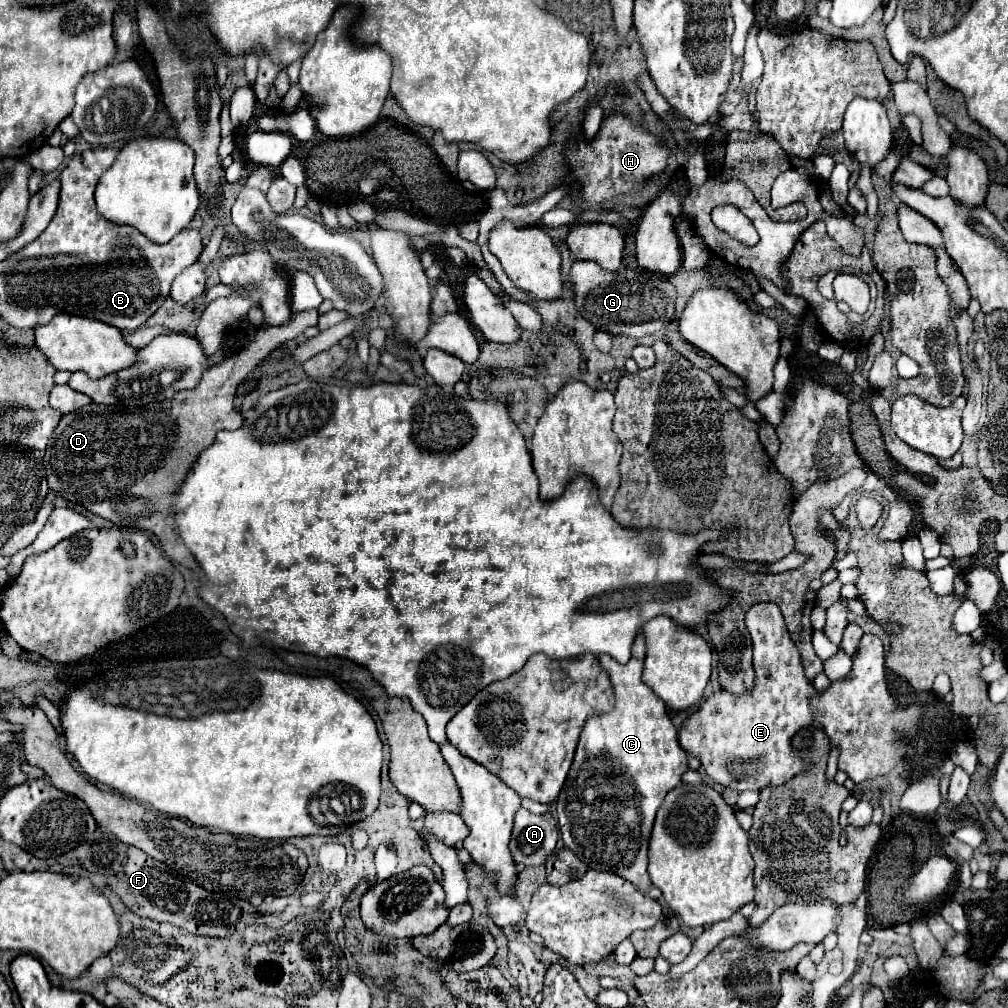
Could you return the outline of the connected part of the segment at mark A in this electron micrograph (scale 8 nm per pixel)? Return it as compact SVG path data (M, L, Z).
M524 808L516 812L510 850L516 864L540 866L554 852L558 822L550 814L532 814Z

